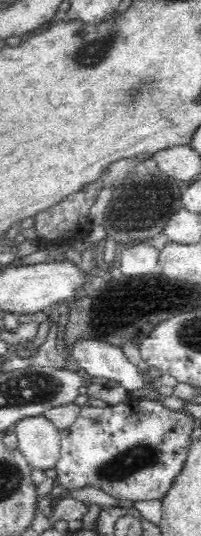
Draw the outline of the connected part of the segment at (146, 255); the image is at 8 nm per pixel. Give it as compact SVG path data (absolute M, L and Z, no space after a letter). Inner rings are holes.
M137 243L135 247L124 247L119 255L123 275L135 276L151 273L158 263L159 250L151 243Z

